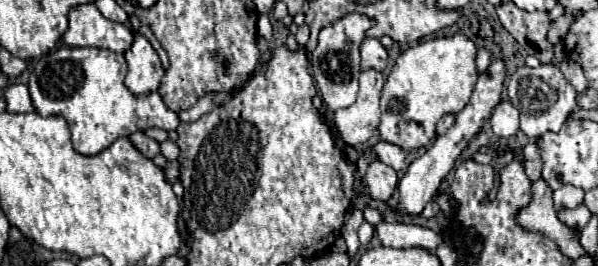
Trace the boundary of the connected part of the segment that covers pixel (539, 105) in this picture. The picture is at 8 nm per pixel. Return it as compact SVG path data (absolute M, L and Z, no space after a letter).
M561 43L553 45L553 59L549 63L541 63L537 69L533 67L519 67L511 77L509 77L509 85L507 85L507 93L509 99L513 103L515 109L519 109L521 113L521 131L527 137L541 137L545 131L559 131L563 127L563 123L567 121L569 113L577 107L577 93L573 89L573 85L563 77L563 73L559 71L559 63L563 59L563 51L559 53L559 49L563 49Z

